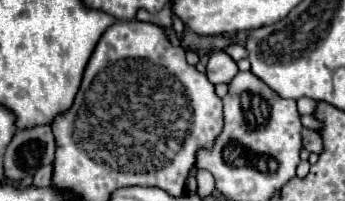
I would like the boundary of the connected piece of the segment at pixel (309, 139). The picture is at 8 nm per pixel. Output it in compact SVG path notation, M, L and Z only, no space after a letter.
M304 128L302 138L304 138L304 148L306 148L308 152L322 154L322 138L320 138L318 132L314 132L314 130L306 130L306 128Z

